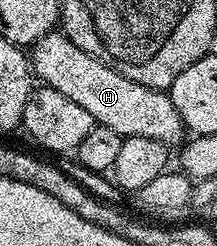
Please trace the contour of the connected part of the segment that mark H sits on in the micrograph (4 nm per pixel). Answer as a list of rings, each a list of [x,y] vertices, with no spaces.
[[[52,32],[36,42],[30,47],[29,61],[34,77],[42,85],[61,92],[61,96],[69,96],[73,104],[81,104],[81,108],[89,112],[92,123],[113,128],[113,132],[122,134],[124,138],[145,136],[168,148],[174,147],[174,142],[184,141],[185,127],[177,108],[173,108],[170,93],[142,86],[121,76],[121,72],[77,48],[66,34]]]

